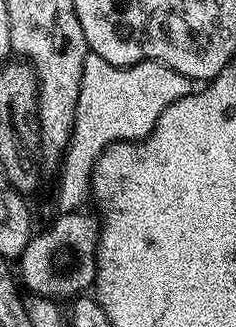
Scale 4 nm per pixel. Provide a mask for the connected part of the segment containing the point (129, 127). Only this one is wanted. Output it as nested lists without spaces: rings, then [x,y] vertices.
[[[88,53],[81,73],[81,93],[77,97],[77,113],[73,121],[71,143],[57,168],[59,184],[55,187],[55,203],[63,213],[75,213],[91,195],[91,174],[95,162],[106,147],[115,143],[138,143],[155,128],[159,115],[181,97],[190,95],[192,80],[169,69],[164,63],[138,63],[132,67],[109,65],[105,57]]]

